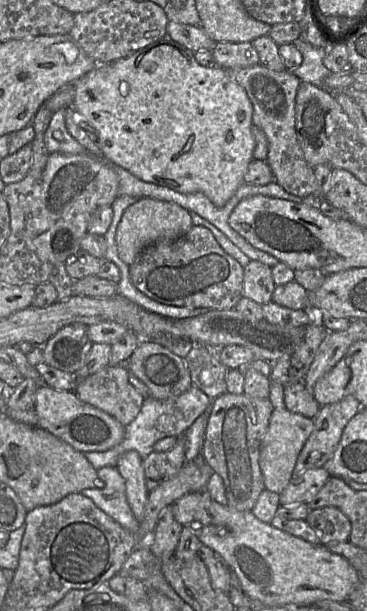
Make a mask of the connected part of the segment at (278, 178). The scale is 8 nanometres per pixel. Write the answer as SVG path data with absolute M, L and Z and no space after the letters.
M258 64L247 68L225 69L229 75L242 86L253 106L253 127L261 130L268 140L268 154L266 162L271 167L275 182L285 191L298 197L313 195L316 190L316 179L313 168L305 160L303 151L299 145L296 132L295 103L296 94L301 80L292 72L273 71Z

